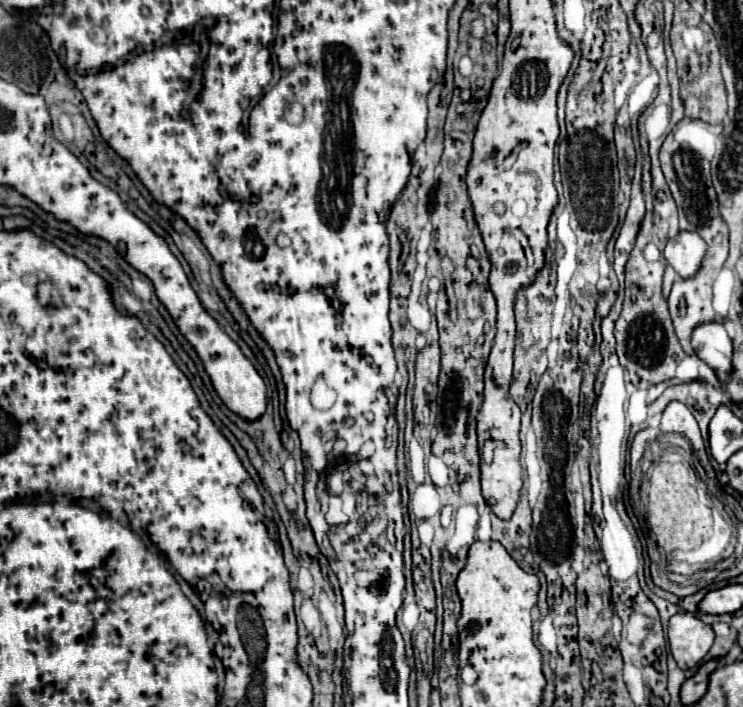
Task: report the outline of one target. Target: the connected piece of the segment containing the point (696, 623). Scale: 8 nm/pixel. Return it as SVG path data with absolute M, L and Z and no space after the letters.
M676 613L668 623L668 643L680 669L700 665L714 643L714 631L692 613Z

